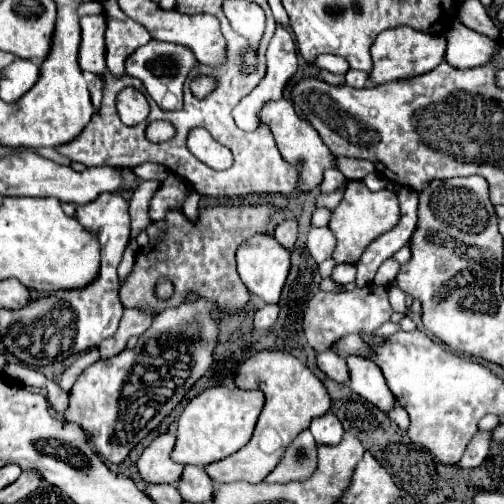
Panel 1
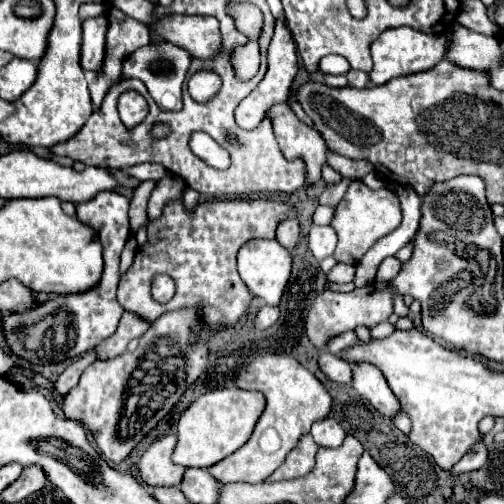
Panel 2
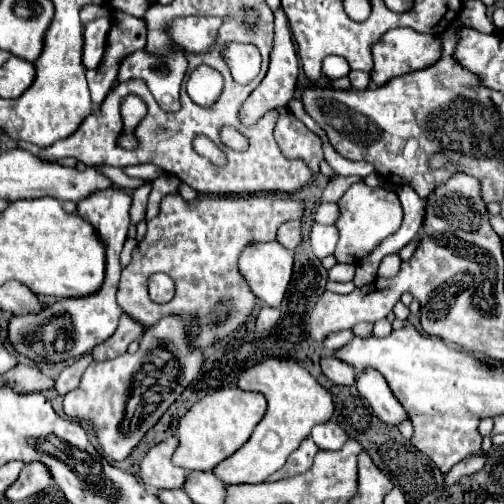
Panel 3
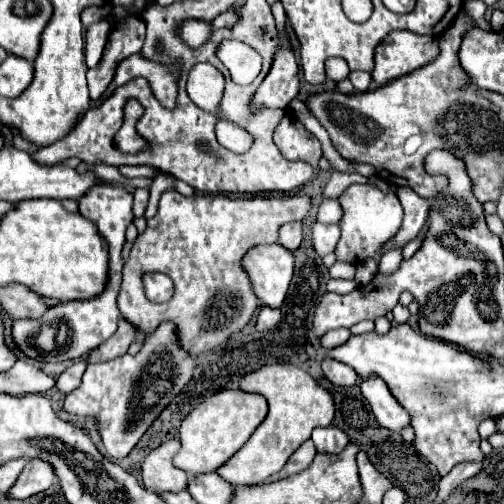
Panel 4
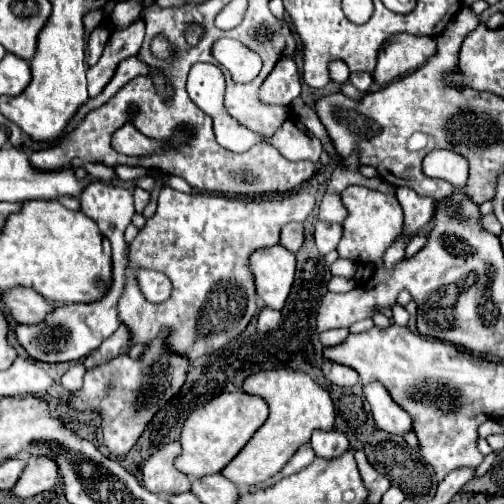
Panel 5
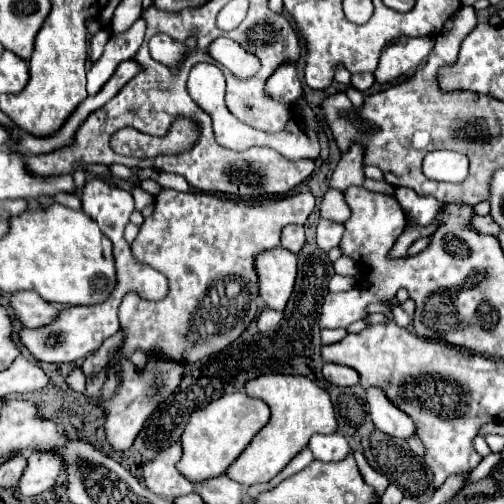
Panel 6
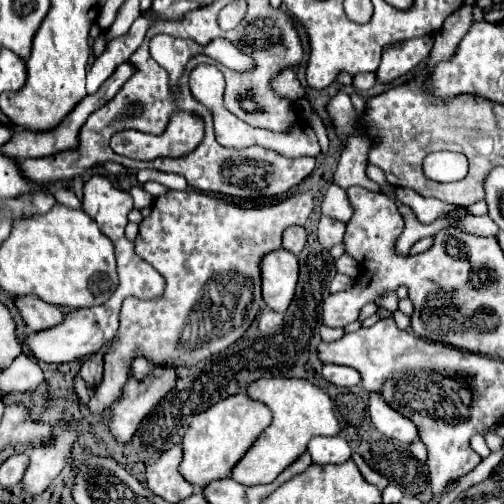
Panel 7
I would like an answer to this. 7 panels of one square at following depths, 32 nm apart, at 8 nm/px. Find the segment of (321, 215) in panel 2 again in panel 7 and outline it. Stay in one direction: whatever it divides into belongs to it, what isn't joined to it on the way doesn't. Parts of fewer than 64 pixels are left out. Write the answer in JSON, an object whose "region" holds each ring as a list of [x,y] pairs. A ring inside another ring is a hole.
{"region":[[[330,186],[326,196],[324,196],[324,202],[322,202],[322,214],[324,216],[334,216],[334,220],[340,220],[340,222],[348,222],[350,216],[352,216],[352,206],[346,198],[346,192],[338,186]]]}

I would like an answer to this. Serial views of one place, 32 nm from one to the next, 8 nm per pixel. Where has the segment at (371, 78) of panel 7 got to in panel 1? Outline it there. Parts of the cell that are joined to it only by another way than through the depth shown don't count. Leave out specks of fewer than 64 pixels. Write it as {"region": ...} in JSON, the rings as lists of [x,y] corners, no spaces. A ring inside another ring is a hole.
{"region":[[[348,70],[346,72],[346,84],[356,86],[356,88],[364,88],[368,84],[368,74],[362,70]]]}

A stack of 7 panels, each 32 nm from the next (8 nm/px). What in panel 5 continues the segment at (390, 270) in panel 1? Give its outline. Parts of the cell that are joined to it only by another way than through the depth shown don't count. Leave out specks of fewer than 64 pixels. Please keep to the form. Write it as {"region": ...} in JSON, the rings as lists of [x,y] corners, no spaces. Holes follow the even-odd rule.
{"region":[[[396,240],[388,250],[386,250],[386,254],[384,254],[384,260],[382,260],[382,264],[384,264],[384,268],[394,268],[400,260],[404,260],[404,246],[406,246],[406,242],[404,240]]]}

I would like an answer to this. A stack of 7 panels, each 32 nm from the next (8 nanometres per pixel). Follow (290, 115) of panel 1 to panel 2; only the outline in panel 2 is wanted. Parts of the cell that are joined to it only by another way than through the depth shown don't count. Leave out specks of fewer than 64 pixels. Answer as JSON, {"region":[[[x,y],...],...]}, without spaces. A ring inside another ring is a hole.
{"region":[[[290,102],[276,104],[276,108],[268,108],[266,118],[272,120],[272,130],[280,152],[286,160],[304,160],[306,164],[306,186],[314,186],[322,180],[322,166],[328,164],[328,148],[320,134],[298,120],[292,112]]]}

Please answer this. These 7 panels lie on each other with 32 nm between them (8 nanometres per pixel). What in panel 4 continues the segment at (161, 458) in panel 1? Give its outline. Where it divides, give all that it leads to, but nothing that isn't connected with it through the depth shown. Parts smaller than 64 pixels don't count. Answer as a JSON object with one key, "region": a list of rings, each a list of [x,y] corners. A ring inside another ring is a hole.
{"region":[[[168,440],[168,444],[160,444],[160,448],[154,448],[146,456],[140,474],[148,490],[178,492],[186,488],[188,474],[172,464],[172,456],[178,452],[178,448],[180,448],[178,440]]]}

